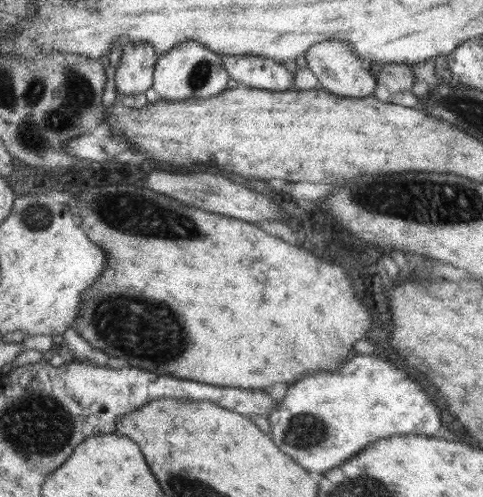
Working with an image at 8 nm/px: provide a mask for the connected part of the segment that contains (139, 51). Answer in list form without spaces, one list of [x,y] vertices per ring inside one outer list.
[[[146,42],[122,43],[123,51],[114,76],[116,93],[124,96],[145,94],[153,88],[153,72],[158,54]]]

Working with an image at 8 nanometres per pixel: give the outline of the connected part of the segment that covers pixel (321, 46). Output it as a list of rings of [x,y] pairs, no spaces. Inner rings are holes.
[[[338,38],[312,44],[304,57],[308,63],[307,67],[320,81],[321,88],[327,92],[342,97],[364,98],[372,95],[377,87],[376,79],[365,63],[350,50],[350,44],[346,44],[346,42],[338,40]]]

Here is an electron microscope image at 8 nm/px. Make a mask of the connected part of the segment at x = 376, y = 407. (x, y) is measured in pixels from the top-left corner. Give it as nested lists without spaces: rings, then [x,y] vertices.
[[[354,356],[336,372],[318,372],[288,386],[276,410],[268,414],[272,440],[282,452],[313,475],[356,456],[380,438],[442,434],[440,408],[424,386],[386,358]]]

